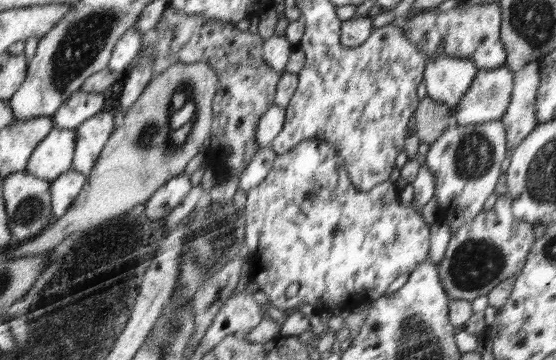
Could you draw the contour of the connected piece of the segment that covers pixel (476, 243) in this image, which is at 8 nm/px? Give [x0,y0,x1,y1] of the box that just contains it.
[438,195,536,303]

